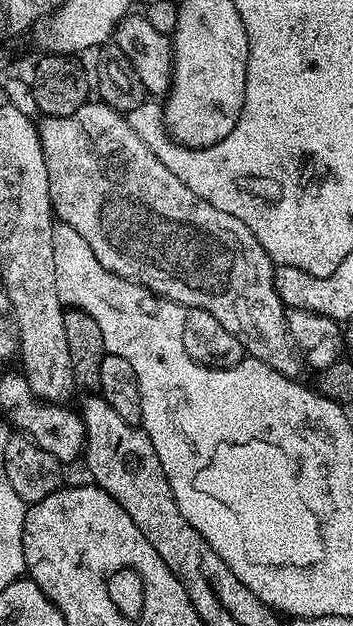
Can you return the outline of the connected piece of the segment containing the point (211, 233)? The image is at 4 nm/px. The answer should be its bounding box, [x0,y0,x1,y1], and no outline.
[38,103,304,379]

